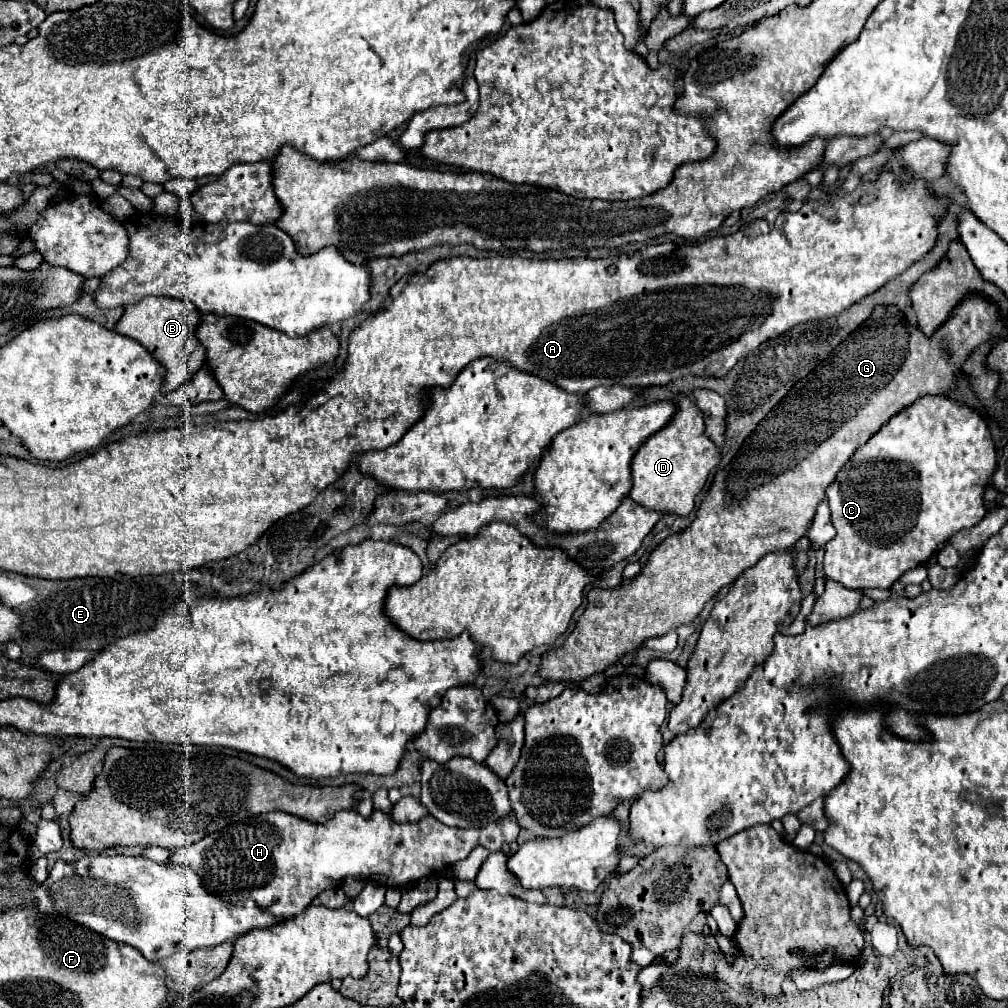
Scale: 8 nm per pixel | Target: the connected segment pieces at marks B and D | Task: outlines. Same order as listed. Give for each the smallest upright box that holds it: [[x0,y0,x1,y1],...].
[[115,296,205,392],[629,388,719,516]]

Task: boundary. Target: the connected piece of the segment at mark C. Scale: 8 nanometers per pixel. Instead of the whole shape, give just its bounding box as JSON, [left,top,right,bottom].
[825,396,995,590]

